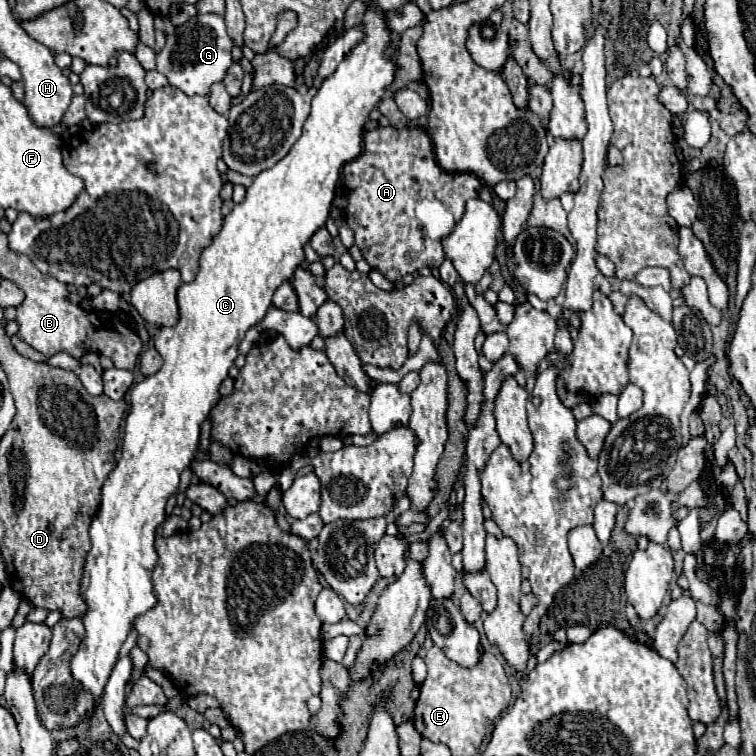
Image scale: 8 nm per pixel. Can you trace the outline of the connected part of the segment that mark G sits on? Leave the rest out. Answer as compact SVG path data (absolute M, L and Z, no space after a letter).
M197 13L183 25L175 27L173 35L167 35L165 47L157 53L157 71L169 79L169 85L181 89L187 95L209 95L211 85L223 81L231 59L233 41L225 31L225 19L215 13Z

